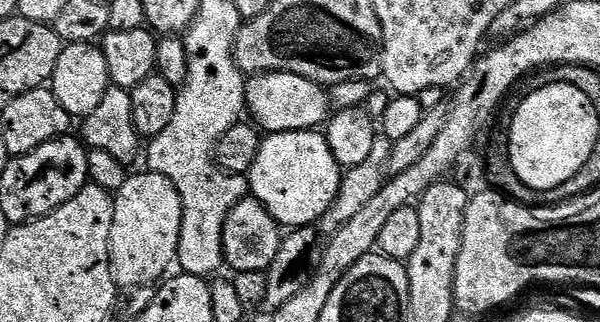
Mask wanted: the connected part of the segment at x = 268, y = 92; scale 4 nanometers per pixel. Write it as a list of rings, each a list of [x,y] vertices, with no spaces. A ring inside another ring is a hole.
[[[278,69],[253,73],[245,83],[245,106],[248,114],[253,114],[254,121],[262,127],[262,132],[311,131],[330,118],[329,95],[325,91],[328,90],[317,80],[297,75],[294,71]]]

